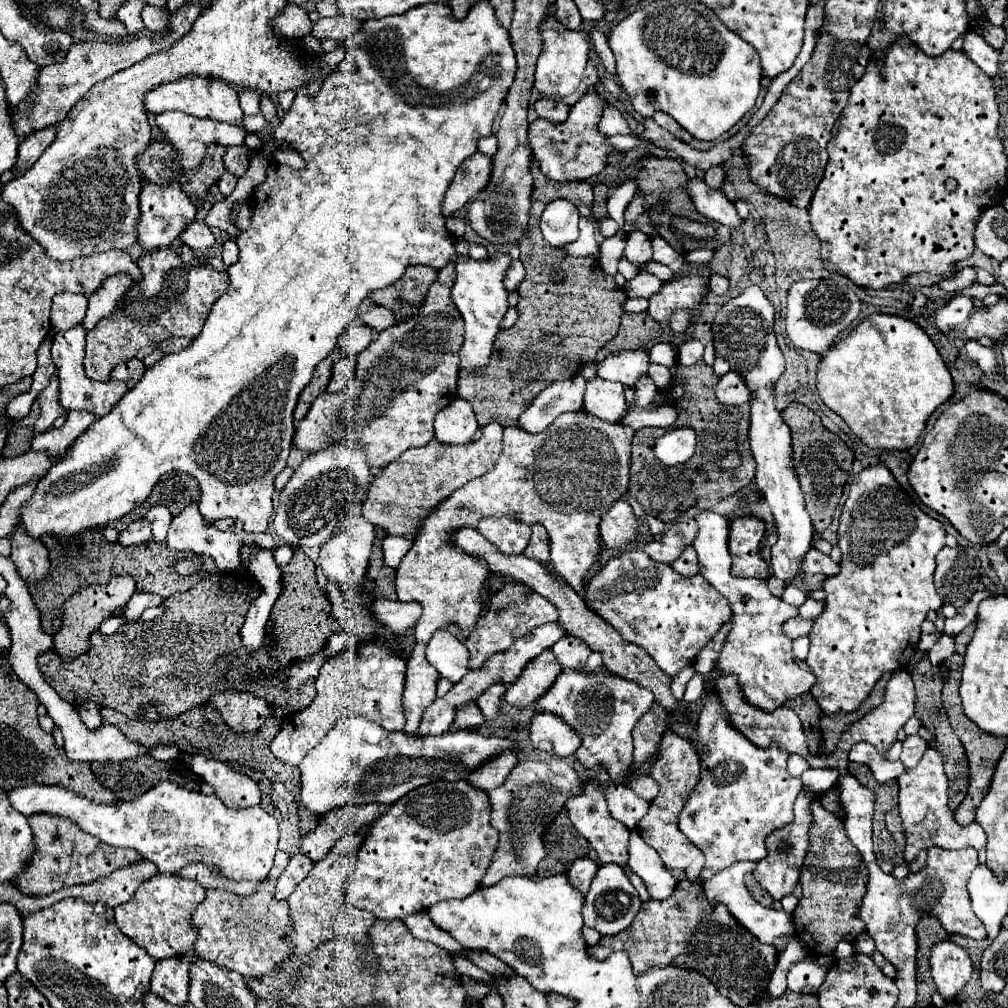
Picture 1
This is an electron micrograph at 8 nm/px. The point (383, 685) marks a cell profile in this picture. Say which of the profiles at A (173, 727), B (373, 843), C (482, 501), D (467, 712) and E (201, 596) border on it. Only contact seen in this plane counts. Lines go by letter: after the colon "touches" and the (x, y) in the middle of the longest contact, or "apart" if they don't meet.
A: touches (272, 751)
B: apart
C: touches (401, 697)
D: apart
E: touches (310, 701)

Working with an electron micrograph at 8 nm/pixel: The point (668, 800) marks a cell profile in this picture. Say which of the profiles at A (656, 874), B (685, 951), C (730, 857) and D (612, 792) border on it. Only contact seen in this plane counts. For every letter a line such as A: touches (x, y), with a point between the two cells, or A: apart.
A: touches (658, 855)
B: touches (689, 878)
C: touches (680, 813)
D: touches (643, 816)

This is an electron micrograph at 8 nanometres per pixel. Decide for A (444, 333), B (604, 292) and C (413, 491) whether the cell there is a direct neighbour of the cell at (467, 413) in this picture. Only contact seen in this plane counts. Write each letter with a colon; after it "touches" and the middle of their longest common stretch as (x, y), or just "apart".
A: touches (438, 411)
B: touches (472, 408)
C: touches (451, 444)

